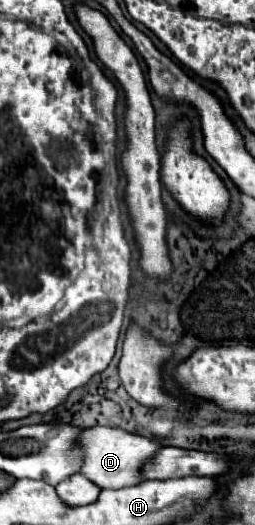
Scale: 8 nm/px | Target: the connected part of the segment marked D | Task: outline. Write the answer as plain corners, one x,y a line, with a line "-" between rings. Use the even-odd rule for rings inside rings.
94,426
80,432
76,438
76,446
82,450
82,466
78,472
100,488
126,488
140,484
142,480
138,480
138,464
146,460
150,452
156,452
160,448
160,444
156,444
154,440
104,426

